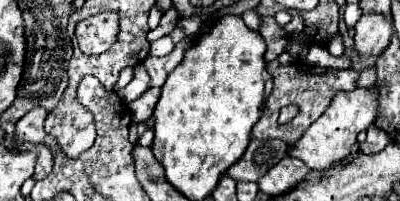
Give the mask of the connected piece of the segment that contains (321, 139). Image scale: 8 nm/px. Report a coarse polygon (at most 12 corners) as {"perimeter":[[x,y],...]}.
{"perimeter":[[378,86],[338,92],[290,154],[326,170],[378,116]]}

